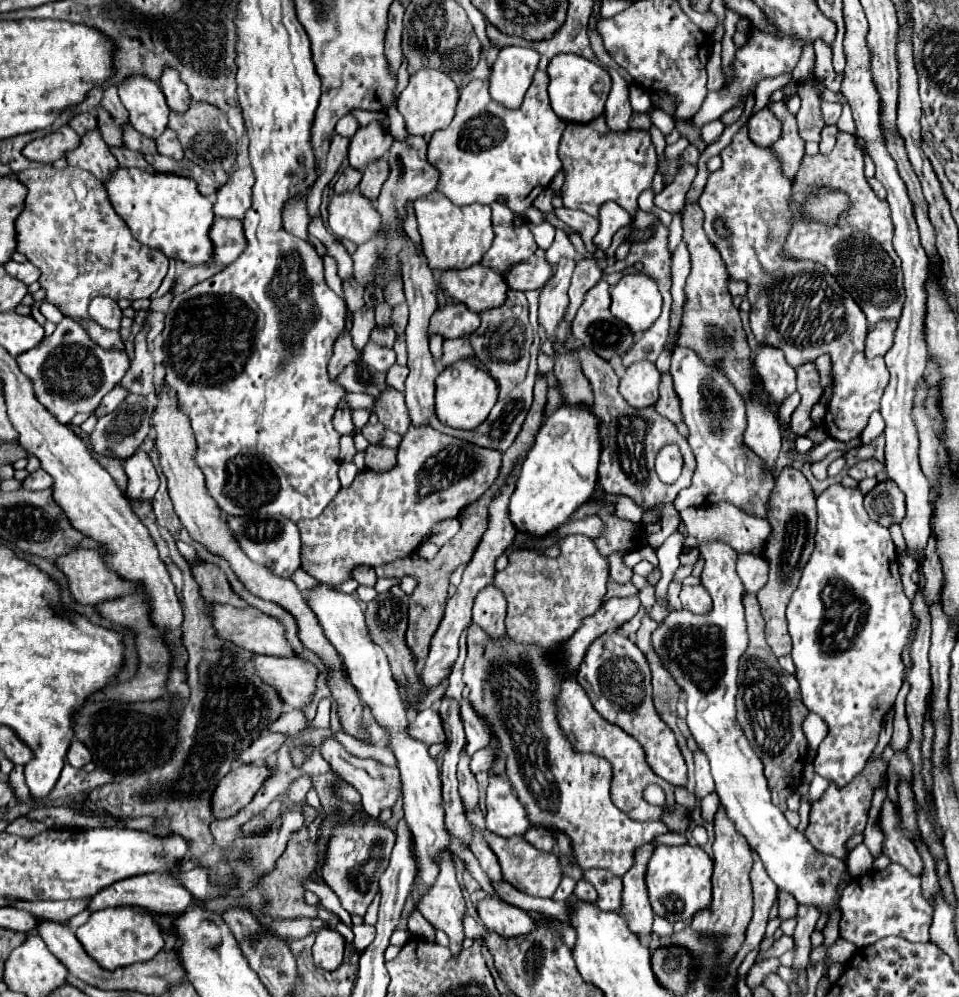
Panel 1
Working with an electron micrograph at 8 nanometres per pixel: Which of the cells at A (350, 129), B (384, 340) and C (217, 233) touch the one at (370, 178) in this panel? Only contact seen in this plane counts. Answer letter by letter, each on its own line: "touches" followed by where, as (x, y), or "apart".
A: apart
B: apart
C: apart

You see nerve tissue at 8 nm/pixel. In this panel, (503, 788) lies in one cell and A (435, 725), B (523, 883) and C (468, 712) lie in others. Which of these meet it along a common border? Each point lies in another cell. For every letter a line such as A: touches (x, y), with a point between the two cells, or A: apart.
A: apart
B: touches (502, 836)
C: apart

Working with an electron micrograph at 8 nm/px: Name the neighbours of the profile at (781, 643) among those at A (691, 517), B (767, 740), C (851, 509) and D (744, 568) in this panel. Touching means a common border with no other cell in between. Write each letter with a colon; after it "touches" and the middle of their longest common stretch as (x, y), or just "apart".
A: touches (770, 531)
B: touches (764, 627)
C: touches (800, 577)
D: touches (767, 573)

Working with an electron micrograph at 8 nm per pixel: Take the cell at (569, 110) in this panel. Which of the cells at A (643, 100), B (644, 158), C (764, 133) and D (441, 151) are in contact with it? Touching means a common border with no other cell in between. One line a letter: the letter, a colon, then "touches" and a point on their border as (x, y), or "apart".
A: apart
B: touches (586, 122)
C: apart
D: touches (550, 102)

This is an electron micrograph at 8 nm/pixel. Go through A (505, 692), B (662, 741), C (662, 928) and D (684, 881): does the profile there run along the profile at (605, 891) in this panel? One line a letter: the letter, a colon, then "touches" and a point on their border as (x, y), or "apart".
A: touches (604, 869)
B: apart
C: apart
D: apart

